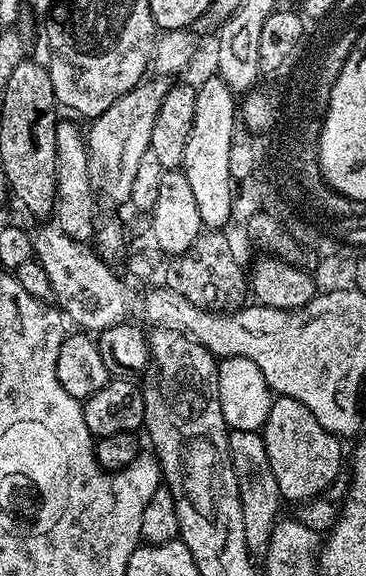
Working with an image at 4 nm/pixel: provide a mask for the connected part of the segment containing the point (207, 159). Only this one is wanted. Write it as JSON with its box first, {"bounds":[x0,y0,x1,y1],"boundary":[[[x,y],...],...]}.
{"bounds":[180,75,236,230],"boundary":[[[219,75],[211,76],[211,80],[197,85],[196,114],[192,118],[188,146],[184,146],[180,171],[188,178],[191,189],[196,193],[196,206],[200,209],[203,225],[210,230],[222,230],[226,228],[225,224],[232,220],[236,193],[236,183],[229,166],[236,125],[236,96]]]}

